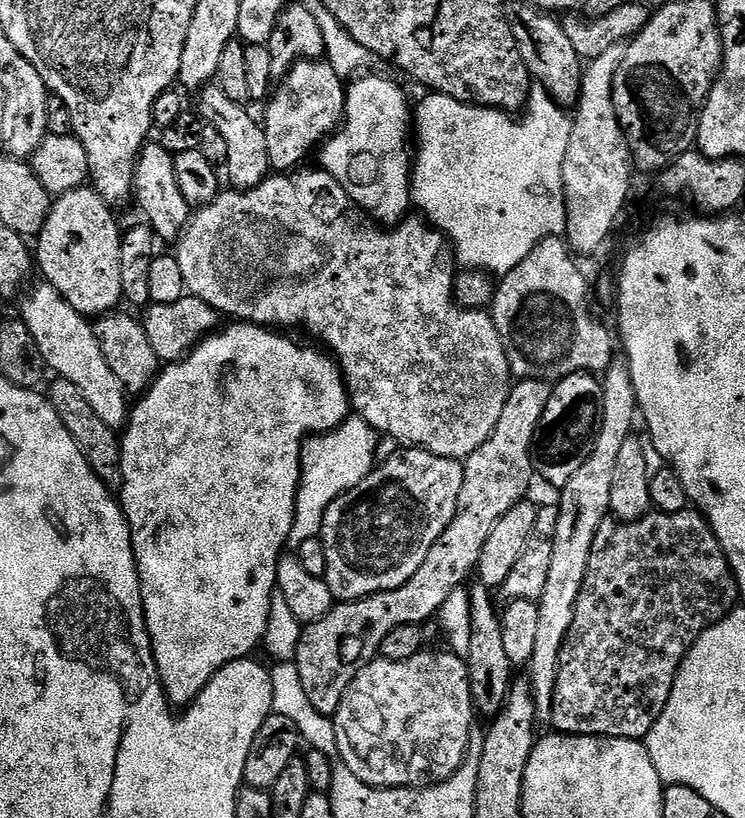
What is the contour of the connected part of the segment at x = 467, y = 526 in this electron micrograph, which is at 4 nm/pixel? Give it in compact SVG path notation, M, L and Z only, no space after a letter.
M516 382L516 385L509 390L508 397L506 397L506 392L502 400L502 412L498 414L498 426L494 426L490 438L486 438L486 442L482 442L482 446L478 446L478 450L474 450L474 454L470 454L467 460L463 461L464 481L458 494L456 513L450 524L446 526L444 533L438 538L438 542L430 546L430 554L426 554L426 562L422 562L422 566L414 570L414 578L410 578L394 590L379 592L366 597L365 600L337 603L321 620L315 620L313 624L307 625L301 631L294 661L306 698L318 714L327 718L336 715L338 706L352 684L353 678L365 664L377 659L382 646L382 638L386 638L390 630L407 624L424 626L424 623L440 607L444 608L447 605L452 593L465 585L464 579L468 575L471 577L477 571L476 563L479 561L479 554L491 530L502 518L502 514L506 514L506 510L510 510L515 504L525 499L524 491L527 490L528 483L534 480L532 440L536 437L536 427L542 418L542 410L548 401L549 391L549 385L544 382Z

